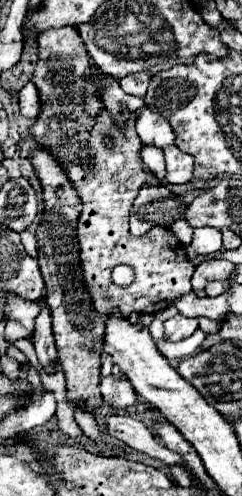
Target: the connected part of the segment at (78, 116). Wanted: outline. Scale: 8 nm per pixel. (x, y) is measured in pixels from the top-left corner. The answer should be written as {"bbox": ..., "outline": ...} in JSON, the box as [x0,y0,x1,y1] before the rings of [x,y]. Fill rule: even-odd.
{"bbox":[31,28,195,318],"outline":[[[49,28],[49,32],[41,32],[41,36],[37,36],[37,44],[41,66],[35,66],[33,84],[39,88],[43,110],[31,128],[31,134],[37,144],[51,150],[51,154],[61,160],[61,166],[77,192],[81,196],[89,196],[85,198],[83,212],[79,216],[77,238],[81,246],[83,276],[89,294],[93,296],[93,306],[99,314],[105,315],[117,307],[125,318],[131,312],[161,312],[191,292],[191,276],[195,266],[187,260],[185,246],[167,228],[151,228],[145,236],[133,236],[129,232],[129,212],[141,184],[159,184],[153,174],[143,170],[143,162],[139,158],[143,144],[135,132],[135,116],[121,130],[113,124],[107,110],[103,110],[97,120],[83,112],[83,76],[87,76],[93,84],[97,80],[91,76],[87,50],[75,28]],[[107,134],[113,136],[113,148],[103,144]],[[119,264],[129,264],[135,270],[135,282],[127,288],[111,282],[111,270]]]}

